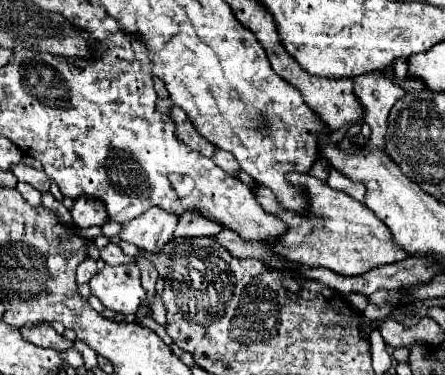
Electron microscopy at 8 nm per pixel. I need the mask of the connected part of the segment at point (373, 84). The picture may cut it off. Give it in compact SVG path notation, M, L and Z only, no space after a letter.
M367 73L365 77L355 79L355 95L363 105L365 123L371 125L371 135L365 149L385 151L387 115L389 109L405 95L405 91L383 73Z

